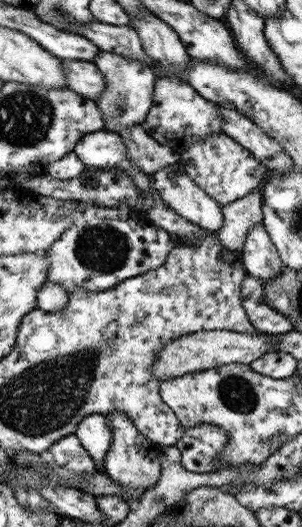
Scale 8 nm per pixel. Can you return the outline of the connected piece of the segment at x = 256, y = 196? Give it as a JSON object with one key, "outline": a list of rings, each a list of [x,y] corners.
{"outline":[[[261,187],[246,198],[238,199],[221,208],[223,227],[217,232],[221,245],[227,250],[241,253],[249,230],[263,222]]]}

